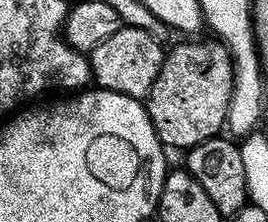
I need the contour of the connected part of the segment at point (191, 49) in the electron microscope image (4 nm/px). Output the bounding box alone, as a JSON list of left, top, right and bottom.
[146,38,234,150]

